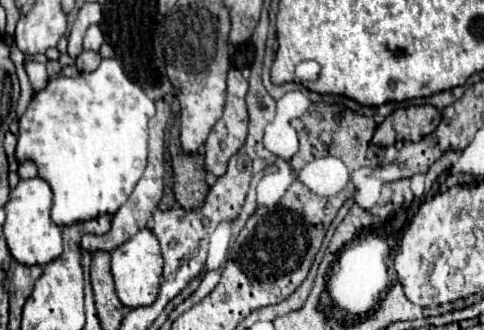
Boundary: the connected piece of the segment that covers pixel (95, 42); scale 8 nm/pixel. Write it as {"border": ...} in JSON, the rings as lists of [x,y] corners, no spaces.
{"border":[[[97,25],[89,27],[85,37],[83,37],[83,49],[91,49],[91,51],[99,51],[99,47],[103,45],[103,33]]]}

